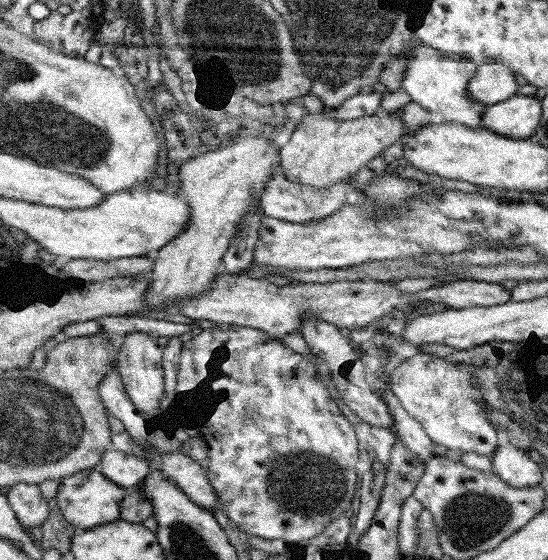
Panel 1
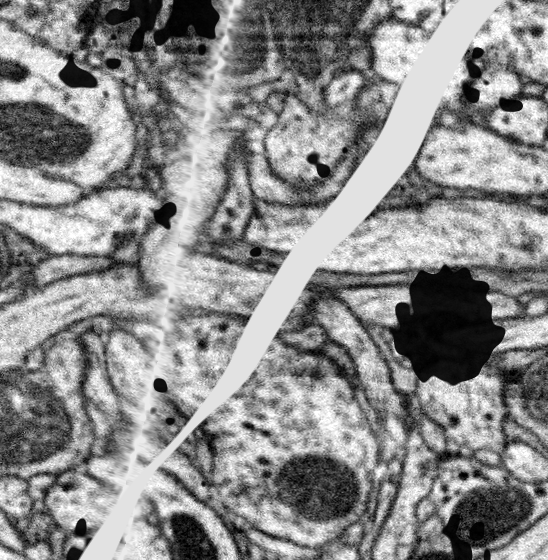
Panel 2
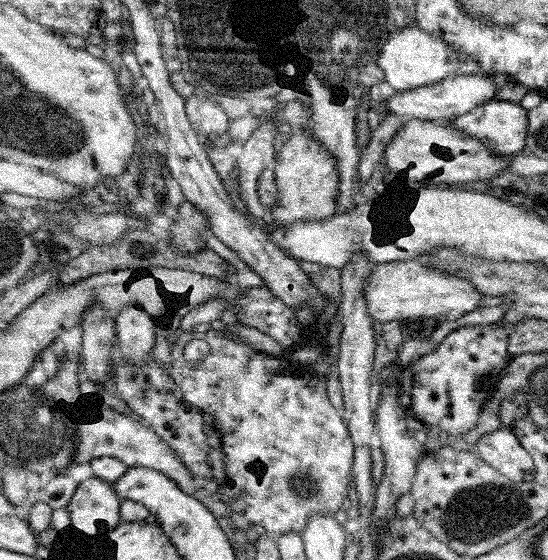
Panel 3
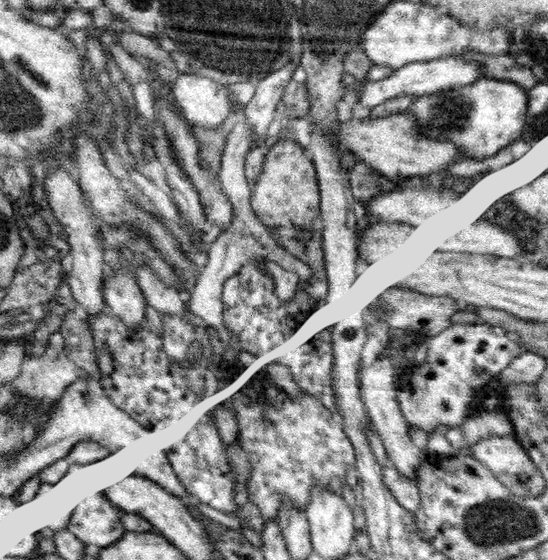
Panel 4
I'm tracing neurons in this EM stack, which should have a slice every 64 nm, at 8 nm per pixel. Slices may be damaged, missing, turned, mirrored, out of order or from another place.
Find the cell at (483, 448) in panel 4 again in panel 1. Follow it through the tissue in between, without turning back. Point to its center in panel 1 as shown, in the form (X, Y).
(514, 467)

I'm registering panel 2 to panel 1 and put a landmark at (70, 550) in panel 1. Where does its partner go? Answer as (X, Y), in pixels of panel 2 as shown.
(57, 550)

